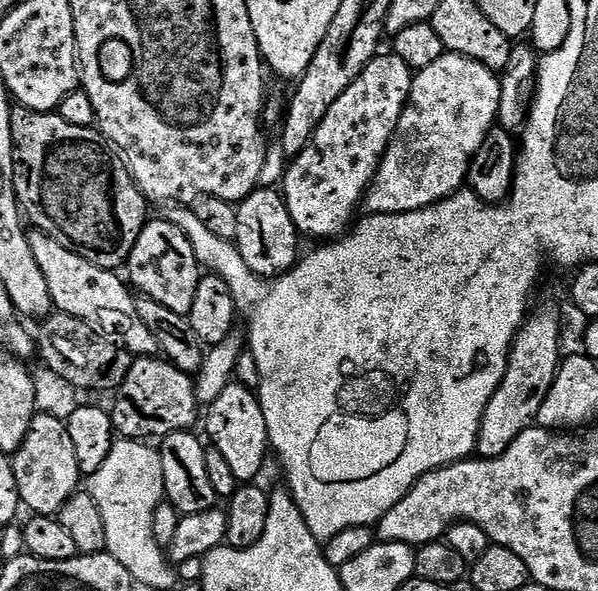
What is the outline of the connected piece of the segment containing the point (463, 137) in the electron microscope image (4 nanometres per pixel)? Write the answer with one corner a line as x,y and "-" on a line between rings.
443,52
440,60
436,60
436,64
428,64
428,68
417,71
414,74
414,83
410,89
410,98
406,101
404,112
400,116
400,120
396,124
396,132
392,136
392,140
388,144
388,148
384,152
382,162
378,166
378,170
374,173
374,180
370,184
369,190
366,192
364,199
365,209
370,209
374,214
390,214
397,216
400,212
412,212
419,210
425,206
431,206
437,202
443,202
448,196
458,193
467,185
470,177
470,162
476,156
476,152
480,148
480,144
484,144
484,140
488,136
488,132
495,129
498,121
498,109
500,108
500,92
502,84
499,75
495,71
489,70
484,64
480,64
471,58
465,58
459,54
451,54

